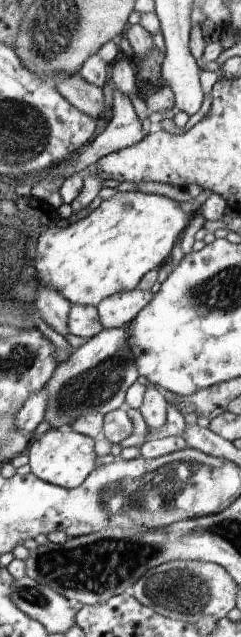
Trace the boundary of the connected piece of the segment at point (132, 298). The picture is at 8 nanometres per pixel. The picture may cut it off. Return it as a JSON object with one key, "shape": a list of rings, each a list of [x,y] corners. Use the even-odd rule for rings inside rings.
{"shape":[[[139,288],[111,295],[96,306],[99,320],[104,329],[126,326],[152,297],[150,292]]]}

